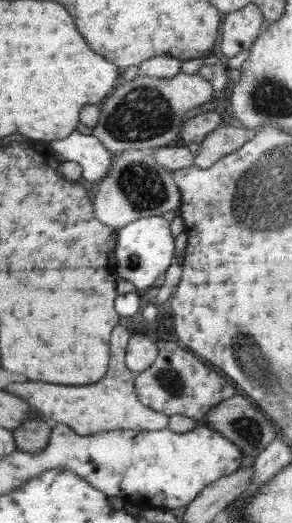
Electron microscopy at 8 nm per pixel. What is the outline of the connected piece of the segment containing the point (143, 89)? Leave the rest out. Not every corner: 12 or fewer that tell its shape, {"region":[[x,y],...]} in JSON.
{"region":[[199,72],[139,74],[100,103],[92,135],[113,155],[179,138],[216,96]]}

